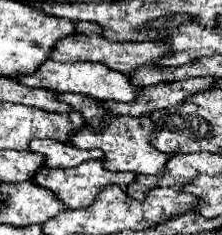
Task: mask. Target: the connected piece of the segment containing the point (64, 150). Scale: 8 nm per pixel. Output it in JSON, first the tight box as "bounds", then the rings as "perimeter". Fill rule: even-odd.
{"bounds":[30,139,104,169],"perimeter":[[[34,139],[34,143],[30,143],[30,151],[46,155],[46,167],[60,167],[60,169],[76,167],[82,161],[101,159],[104,155],[100,149],[76,149],[72,145],[58,143],[54,139]]]}

